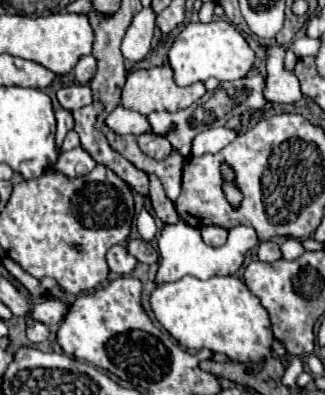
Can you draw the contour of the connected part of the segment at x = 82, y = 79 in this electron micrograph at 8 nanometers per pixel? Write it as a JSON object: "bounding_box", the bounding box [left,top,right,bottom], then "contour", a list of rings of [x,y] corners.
{"bounding_box":[73,55,95,85],"contour":[[[93,55],[81,57],[79,63],[77,63],[75,69],[73,69],[73,75],[75,75],[75,79],[77,79],[79,83],[87,85],[87,83],[93,79],[93,75],[95,75],[95,57],[93,57]]]}

